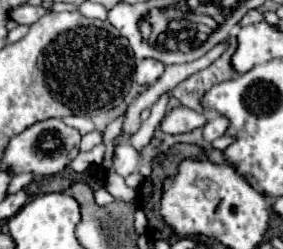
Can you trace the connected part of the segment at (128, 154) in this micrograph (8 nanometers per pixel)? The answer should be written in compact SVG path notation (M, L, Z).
M118 144L116 146L116 152L114 152L114 170L116 170L116 174L128 176L128 174L138 170L138 164L140 164L140 156L130 144Z

